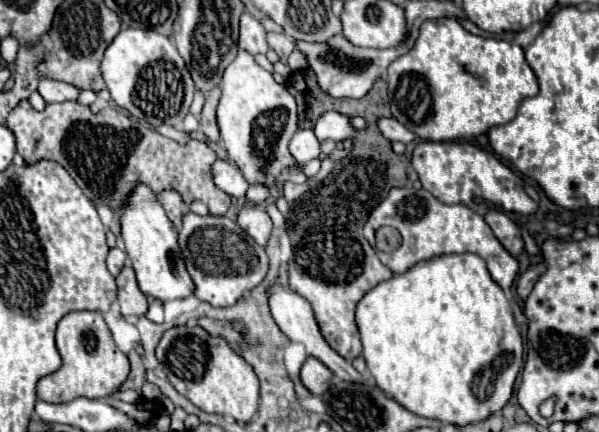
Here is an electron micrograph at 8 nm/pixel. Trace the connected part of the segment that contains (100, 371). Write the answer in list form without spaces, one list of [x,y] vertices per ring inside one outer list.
[[[73,311],[65,315],[57,325],[57,351],[63,365],[37,383],[37,397],[41,401],[69,403],[77,397],[105,399],[111,397],[129,377],[129,359],[115,347],[111,329],[97,311]]]

